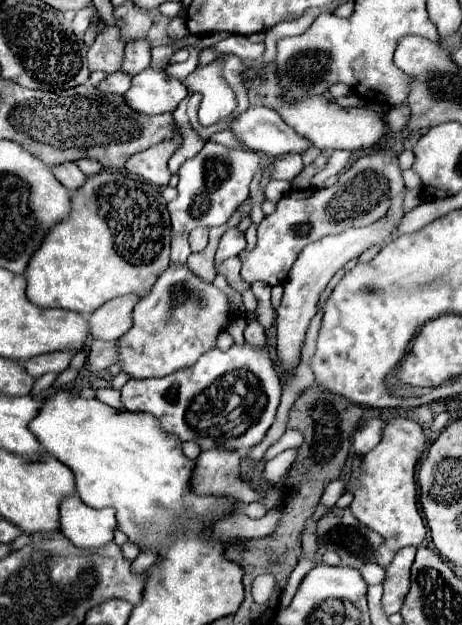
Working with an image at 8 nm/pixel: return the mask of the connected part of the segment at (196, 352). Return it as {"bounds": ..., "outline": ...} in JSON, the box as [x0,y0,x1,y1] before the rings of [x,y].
{"bounds":[116,265,234,379],"outline":[[[170,265],[158,277],[150,295],[136,303],[132,311],[132,327],[116,343],[118,365],[122,367],[124,373],[136,379],[164,377],[184,367],[190,367],[198,361],[202,353],[216,347],[216,337],[230,325],[232,319],[234,319],[234,311],[230,307],[230,301],[218,287],[214,287],[212,283],[204,283],[198,275],[192,275],[192,271],[188,271],[188,265]]]}

